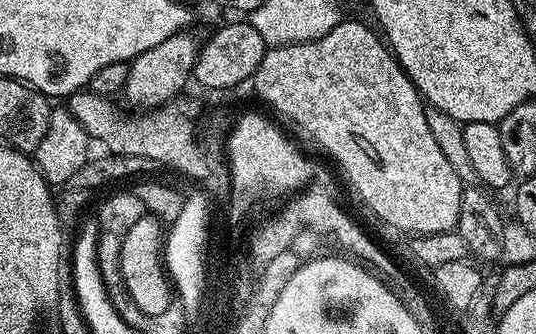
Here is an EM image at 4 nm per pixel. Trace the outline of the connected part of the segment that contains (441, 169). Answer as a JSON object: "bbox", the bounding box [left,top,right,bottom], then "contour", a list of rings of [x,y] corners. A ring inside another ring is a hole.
{"bbox":[253,21,465,236],"contour":[[[340,21],[338,26],[321,36],[316,42],[294,42],[288,46],[273,46],[267,51],[267,55],[261,60],[253,79],[253,87],[259,93],[259,98],[263,102],[268,102],[276,115],[284,114],[287,118],[292,118],[299,126],[304,126],[313,137],[319,141],[319,146],[327,150],[327,154],[343,169],[343,174],[347,177],[347,182],[359,193],[359,198],[380,218],[383,222],[388,222],[395,230],[404,230],[407,236],[418,236],[420,234],[440,234],[446,230],[455,230],[459,224],[459,213],[461,212],[461,200],[465,185],[454,172],[453,166],[445,160],[445,155],[441,152],[440,145],[433,140],[433,135],[429,132],[426,123],[426,112],[428,107],[421,97],[418,88],[409,80],[409,76],[399,66],[399,61],[385,45],[384,39],[380,37],[374,29],[370,30],[363,22]]]}

